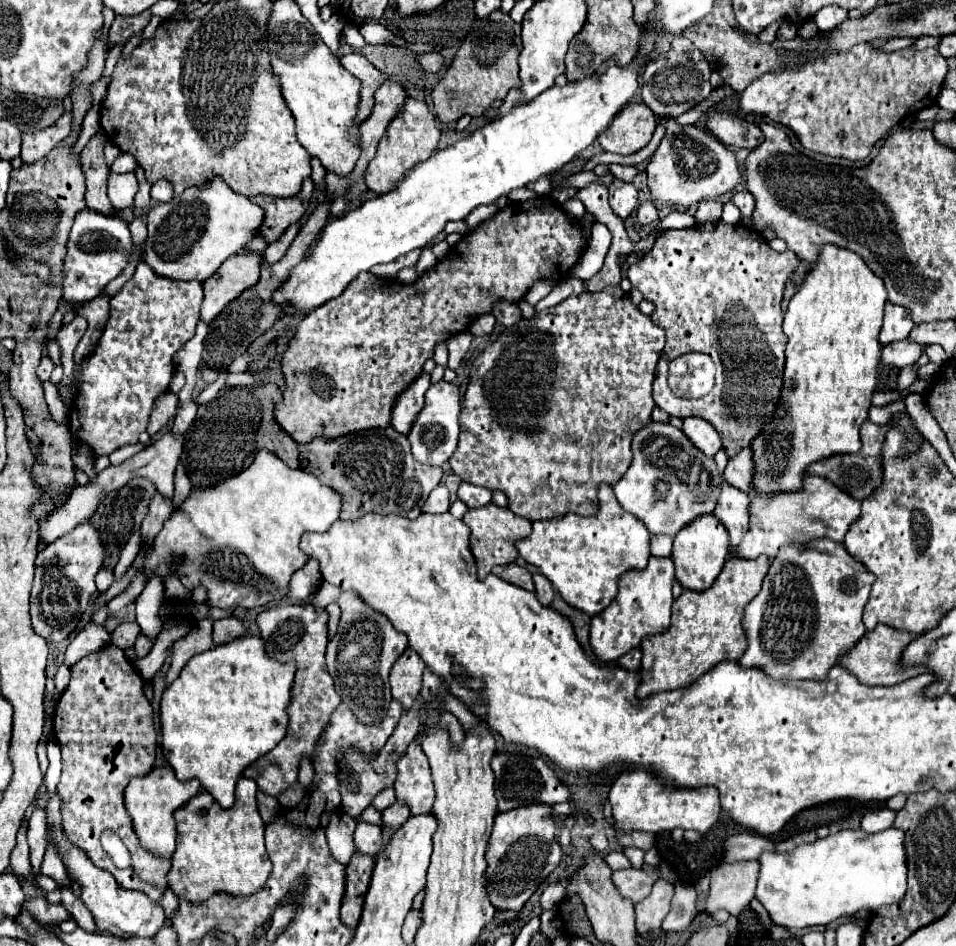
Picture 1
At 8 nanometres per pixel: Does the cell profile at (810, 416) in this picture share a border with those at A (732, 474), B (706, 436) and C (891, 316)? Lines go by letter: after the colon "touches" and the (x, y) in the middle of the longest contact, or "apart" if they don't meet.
A: touches (754, 468)
B: apart
C: touches (882, 324)

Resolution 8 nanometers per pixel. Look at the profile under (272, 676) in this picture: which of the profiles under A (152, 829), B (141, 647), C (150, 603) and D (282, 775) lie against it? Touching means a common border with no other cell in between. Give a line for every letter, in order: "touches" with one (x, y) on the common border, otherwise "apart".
A: touches (183, 780)
B: apart
C: apart
D: touches (286, 707)

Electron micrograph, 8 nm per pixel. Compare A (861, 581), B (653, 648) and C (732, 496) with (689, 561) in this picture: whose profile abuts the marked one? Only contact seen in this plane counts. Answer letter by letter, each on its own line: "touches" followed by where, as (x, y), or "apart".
A: apart
B: touches (714, 579)
C: touches (724, 528)

